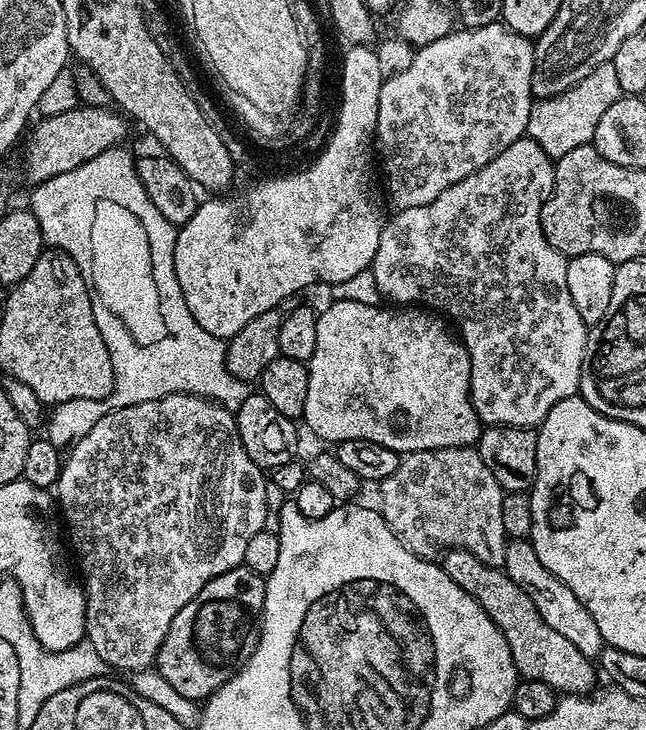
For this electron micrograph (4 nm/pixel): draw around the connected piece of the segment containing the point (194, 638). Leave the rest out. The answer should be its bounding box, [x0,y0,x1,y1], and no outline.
[155,567,266,702]

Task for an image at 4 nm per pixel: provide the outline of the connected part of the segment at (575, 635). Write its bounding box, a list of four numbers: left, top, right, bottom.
[503,539,606,658]

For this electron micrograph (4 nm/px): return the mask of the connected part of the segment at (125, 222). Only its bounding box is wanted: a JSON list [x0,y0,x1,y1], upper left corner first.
[30,146,250,450]

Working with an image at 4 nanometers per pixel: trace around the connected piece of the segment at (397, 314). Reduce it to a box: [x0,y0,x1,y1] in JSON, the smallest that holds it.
[302,300,482,454]

